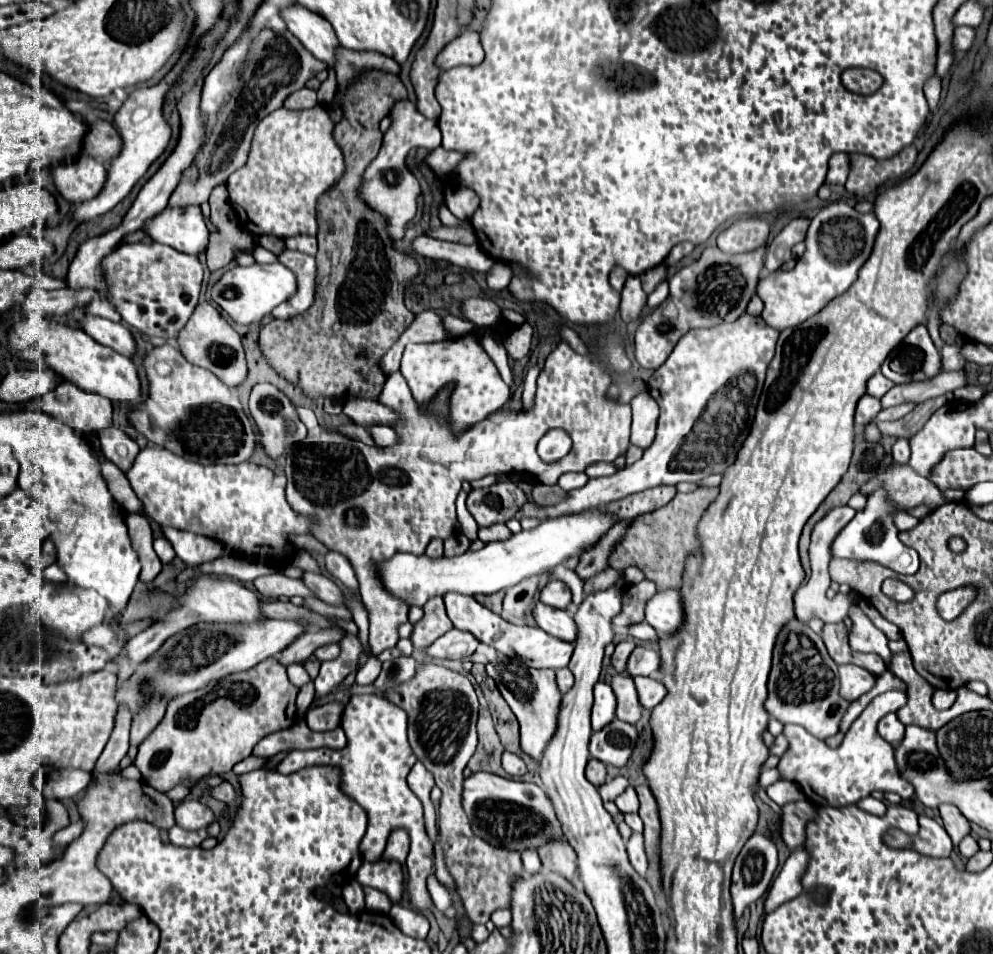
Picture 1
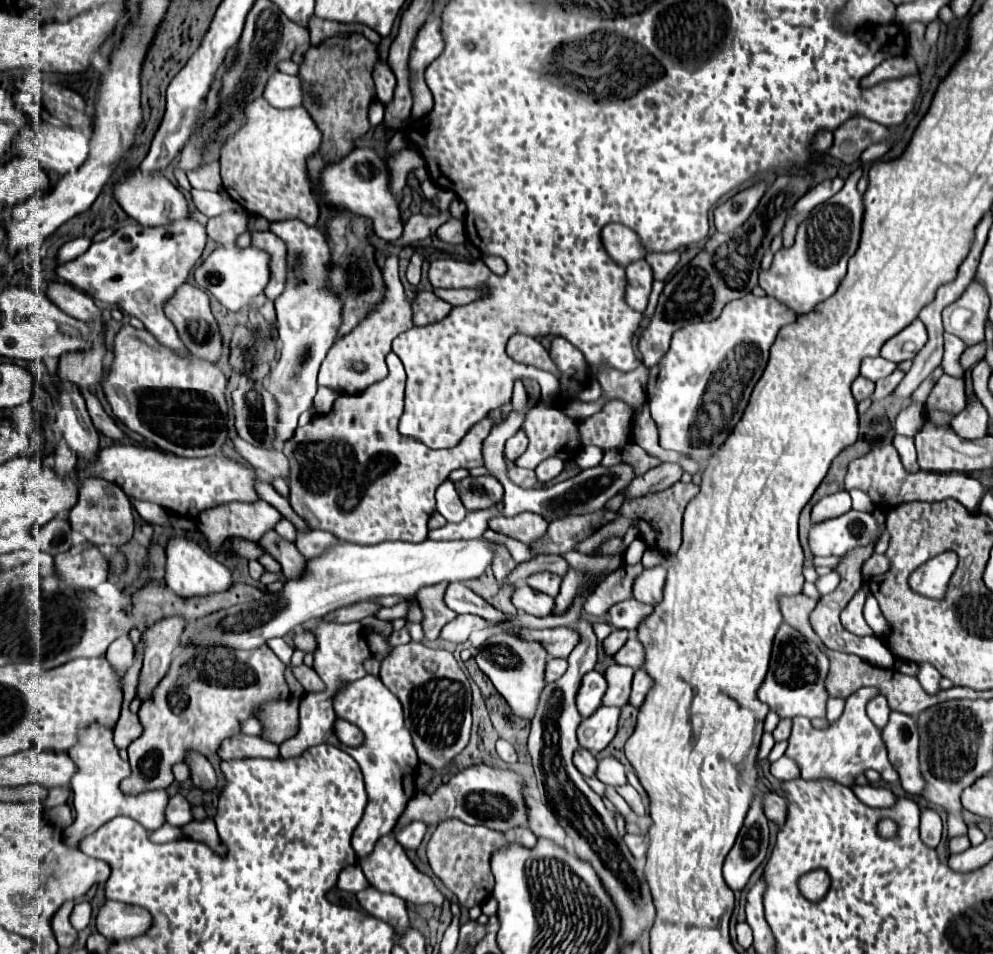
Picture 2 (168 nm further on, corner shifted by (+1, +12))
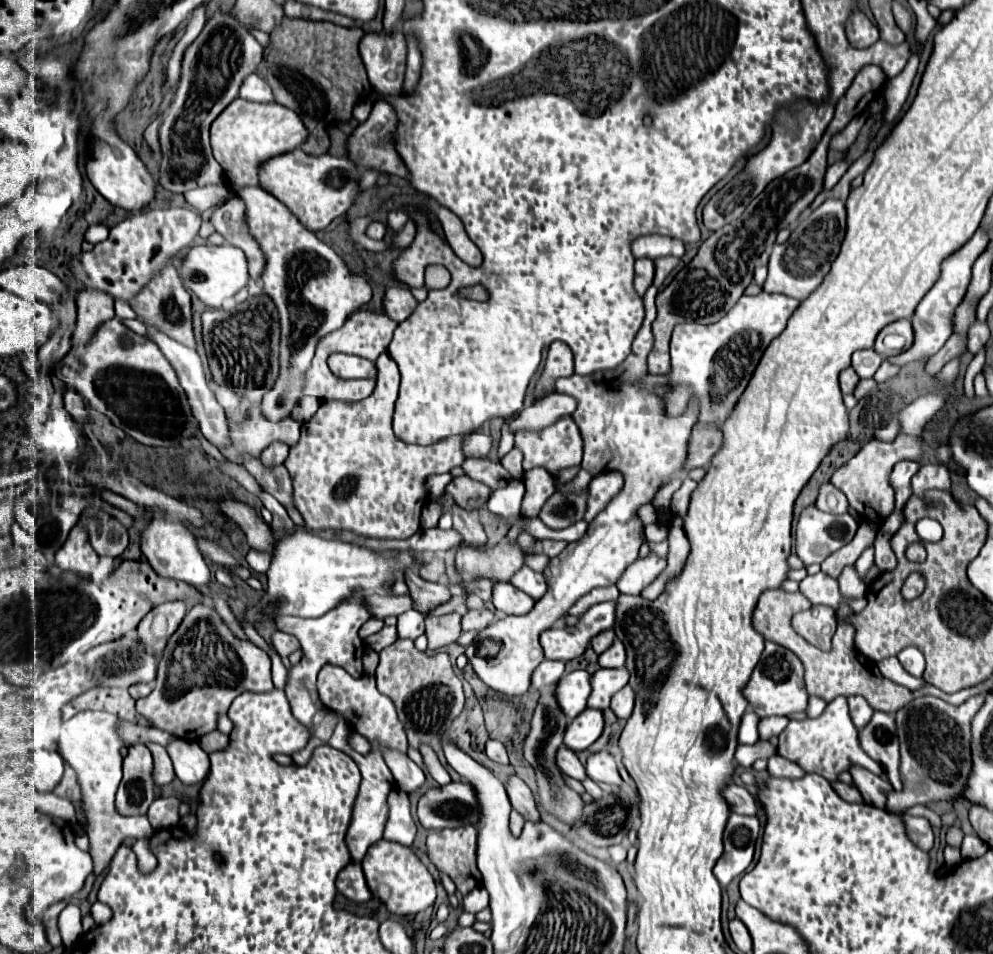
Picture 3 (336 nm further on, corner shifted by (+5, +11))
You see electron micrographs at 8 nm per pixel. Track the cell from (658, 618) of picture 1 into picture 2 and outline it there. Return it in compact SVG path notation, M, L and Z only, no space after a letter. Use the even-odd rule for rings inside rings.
M656 565L652 569L644 569L638 581L634 581L634 599L656 607L662 601L662 589L666 583L666 567Z

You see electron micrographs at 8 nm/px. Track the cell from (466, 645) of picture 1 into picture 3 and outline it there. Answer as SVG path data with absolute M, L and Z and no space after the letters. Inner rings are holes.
M488 608L468 610L468 612L462 616L462 630L464 630L464 632L468 632L468 630L482 630L482 628L490 626L494 618L496 618L494 612L490 612Z

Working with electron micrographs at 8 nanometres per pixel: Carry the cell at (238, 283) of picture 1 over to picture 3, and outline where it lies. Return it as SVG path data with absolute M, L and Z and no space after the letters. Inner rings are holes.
M230 244L192 246L186 252L186 256L182 258L180 278L182 278L184 288L194 292L206 306L220 308L224 298L234 296L248 282L248 266L246 266L244 252L238 250L236 246L230 246Z

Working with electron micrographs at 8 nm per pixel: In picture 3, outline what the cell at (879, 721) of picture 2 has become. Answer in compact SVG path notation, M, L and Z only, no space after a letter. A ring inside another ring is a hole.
M850 696L848 698L848 708L850 708L850 718L852 718L852 722L858 730L864 728L870 722L872 714L874 714L870 704L862 696Z

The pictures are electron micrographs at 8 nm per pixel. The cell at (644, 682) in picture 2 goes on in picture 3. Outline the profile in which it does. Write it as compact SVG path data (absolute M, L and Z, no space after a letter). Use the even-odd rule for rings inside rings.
M630 686L618 690L614 696L612 696L612 702L610 702L610 708L612 712L618 716L618 718L628 718L632 714L632 708L634 708L634 692Z

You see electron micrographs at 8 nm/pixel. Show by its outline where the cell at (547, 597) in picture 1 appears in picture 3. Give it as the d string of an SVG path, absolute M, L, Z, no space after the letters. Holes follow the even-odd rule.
M522 566L522 568L510 578L510 584L516 586L518 590L526 592L526 594L532 596L534 600L536 600L536 598L542 598L542 594L546 594L544 574L534 572L534 570L530 570L528 566Z

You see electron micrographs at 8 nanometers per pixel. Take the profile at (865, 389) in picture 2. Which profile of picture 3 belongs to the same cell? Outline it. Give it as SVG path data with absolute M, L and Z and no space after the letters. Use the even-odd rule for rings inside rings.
M844 368L842 372L840 372L840 388L842 388L842 394L852 394L854 390L854 386L858 384L858 376L856 376L856 372L852 370L852 368Z

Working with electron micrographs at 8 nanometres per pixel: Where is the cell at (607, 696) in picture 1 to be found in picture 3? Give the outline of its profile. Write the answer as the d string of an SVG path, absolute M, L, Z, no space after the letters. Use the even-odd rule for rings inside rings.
M574 670L562 676L556 684L558 706L566 718L576 718L586 708L586 698L590 696L590 674L584 670Z

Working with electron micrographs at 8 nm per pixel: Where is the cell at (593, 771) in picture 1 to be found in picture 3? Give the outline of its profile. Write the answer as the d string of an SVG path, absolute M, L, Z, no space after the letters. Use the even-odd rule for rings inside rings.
M560 746L558 748L558 752L556 752L556 764L558 764L558 768L560 768L560 772L564 776L576 778L580 782L582 782L582 778L586 778L586 770L580 764L578 756L570 748L566 748L566 746Z

